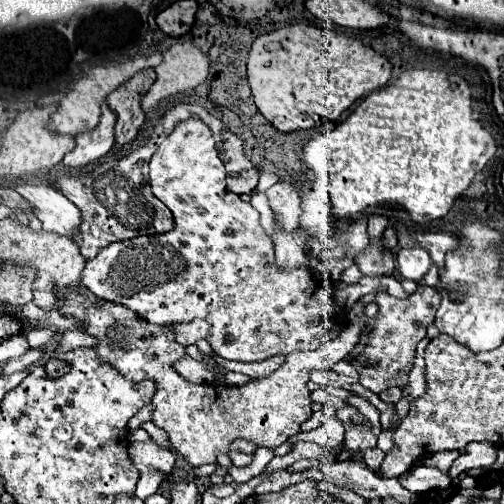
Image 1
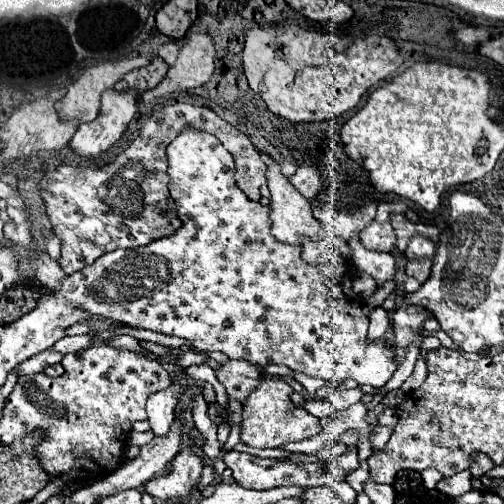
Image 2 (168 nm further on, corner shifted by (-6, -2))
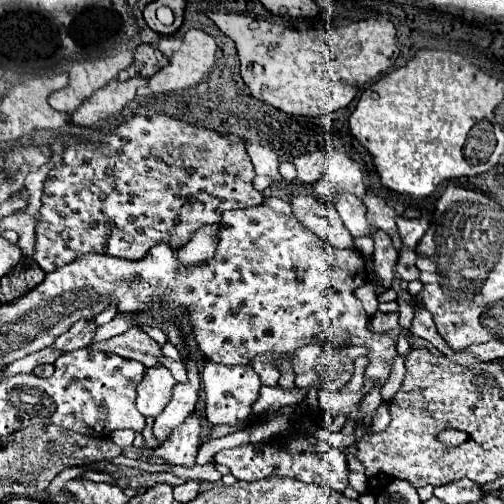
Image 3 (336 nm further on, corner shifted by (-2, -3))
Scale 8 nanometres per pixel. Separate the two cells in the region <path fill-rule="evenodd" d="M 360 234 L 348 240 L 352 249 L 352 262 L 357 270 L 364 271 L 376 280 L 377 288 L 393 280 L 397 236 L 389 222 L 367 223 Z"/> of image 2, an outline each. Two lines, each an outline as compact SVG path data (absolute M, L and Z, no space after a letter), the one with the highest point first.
M373 220L367 223L366 227L359 233L359 239L363 243L363 247L368 248L368 251L393 255L396 253L397 236L389 222L378 223Z
M358 235L350 241L348 240L348 245L352 249L351 260L355 269L372 275L376 280L377 288L394 279L395 261L393 254L368 251L368 248L363 247Z

